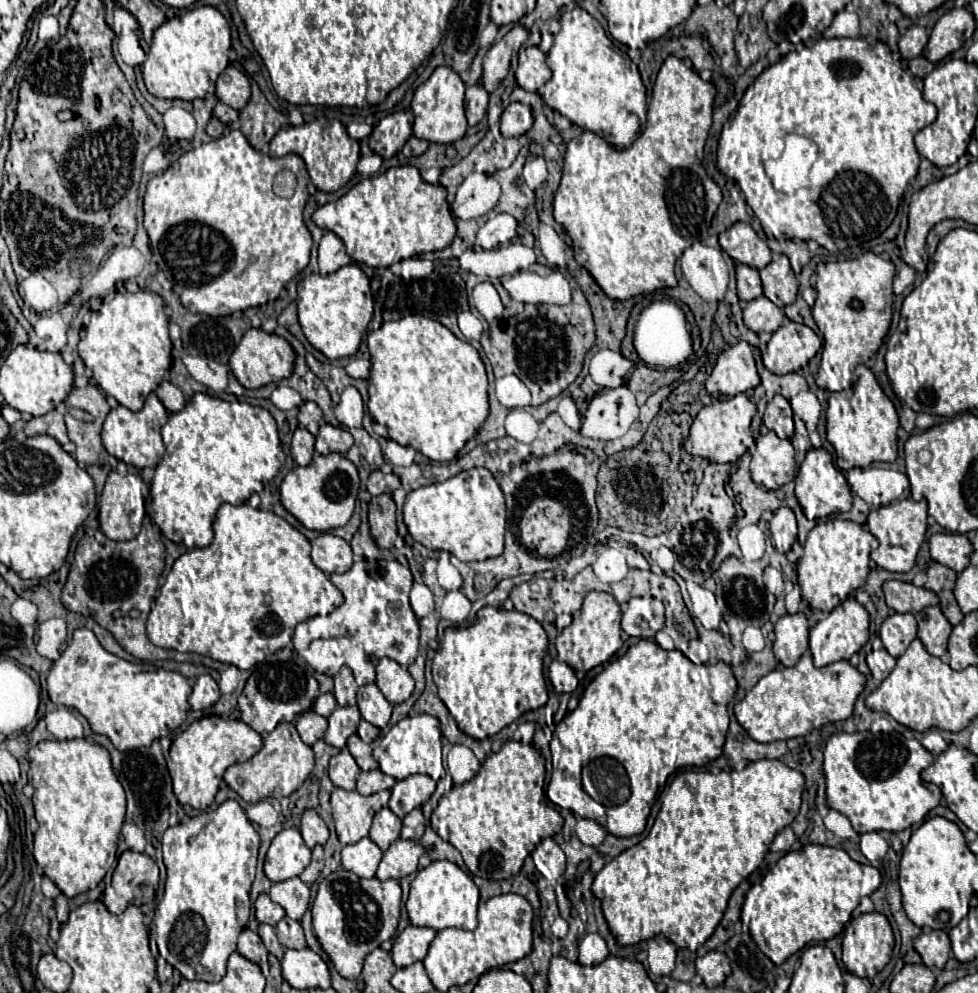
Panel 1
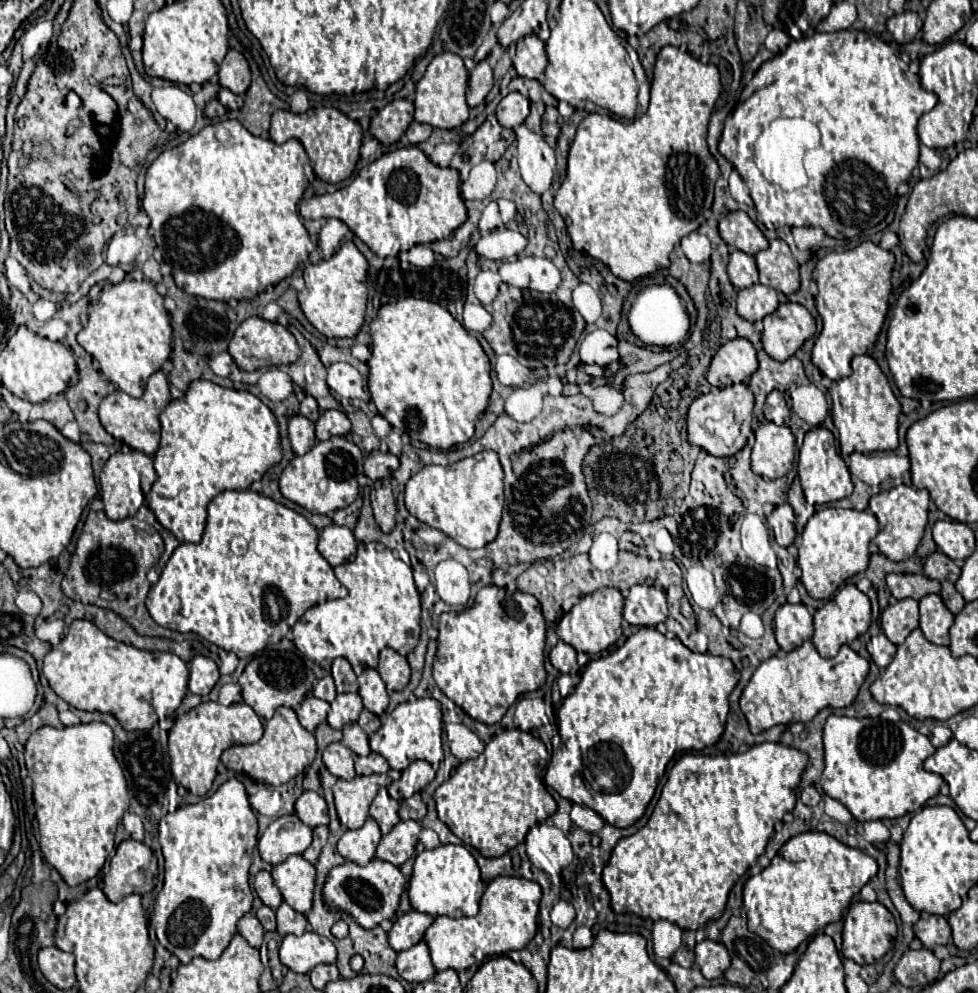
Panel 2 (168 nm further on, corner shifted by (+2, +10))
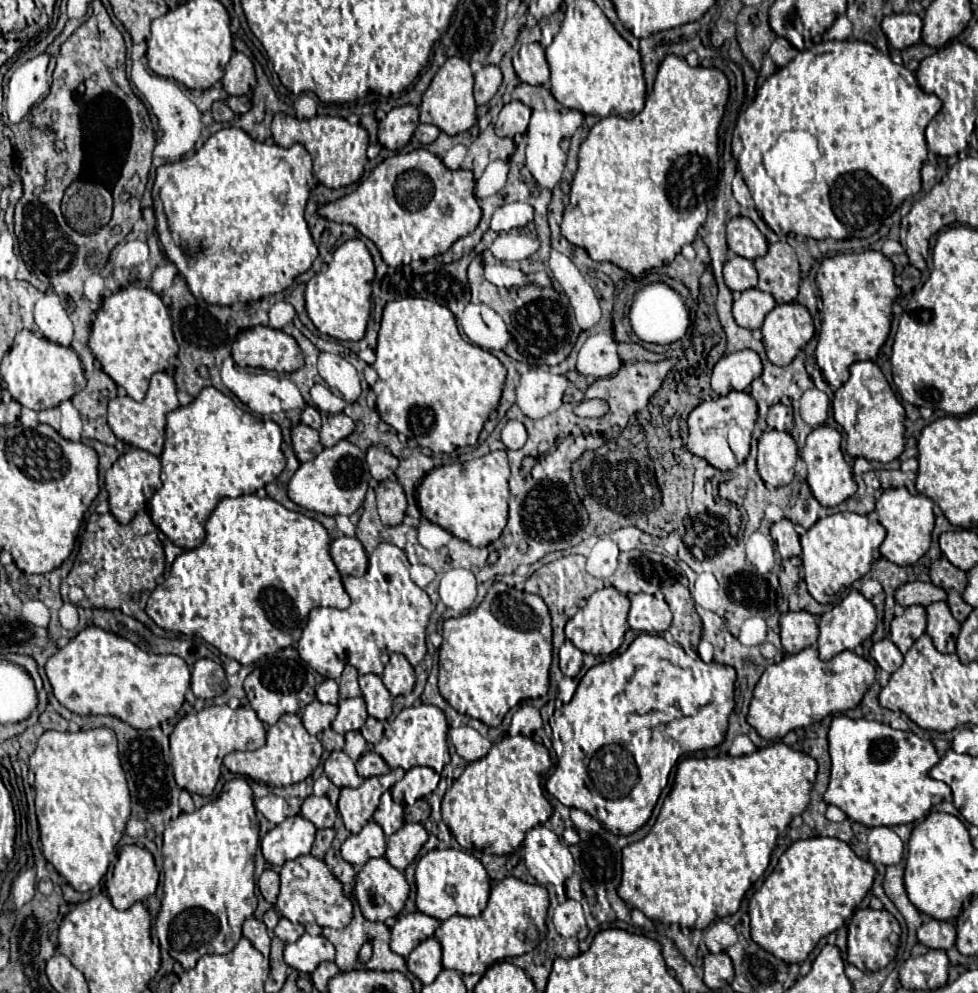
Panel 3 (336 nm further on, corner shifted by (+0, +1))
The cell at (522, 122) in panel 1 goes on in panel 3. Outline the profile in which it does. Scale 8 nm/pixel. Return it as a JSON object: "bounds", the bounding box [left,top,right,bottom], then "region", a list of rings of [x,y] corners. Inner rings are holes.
{"bounds":[497,101,531,137],"region":[[[511,101],[499,113],[497,131],[505,137],[515,137],[519,133],[525,133],[529,125],[529,115],[531,109],[527,105],[523,105],[521,101]]]}

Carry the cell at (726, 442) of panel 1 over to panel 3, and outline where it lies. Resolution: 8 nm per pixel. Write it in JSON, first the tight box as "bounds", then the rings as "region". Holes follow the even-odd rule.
{"bounds":[687,391,757,471],"region":[[[731,391],[729,395],[723,395],[719,399],[709,399],[703,401],[701,405],[697,405],[687,419],[689,425],[689,437],[687,437],[687,449],[709,461],[715,469],[719,471],[731,471],[737,465],[741,465],[747,455],[749,455],[749,443],[751,443],[751,431],[755,427],[757,421],[757,402],[749,393],[743,391]],[[737,421],[737,453],[729,447],[729,429],[731,423]]]}

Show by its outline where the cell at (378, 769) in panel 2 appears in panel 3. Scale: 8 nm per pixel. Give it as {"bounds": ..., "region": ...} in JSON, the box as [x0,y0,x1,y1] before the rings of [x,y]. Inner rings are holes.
{"bounds":[357,751,391,777],"region":[[[367,751],[357,763],[357,773],[361,775],[361,777],[375,777],[375,775],[385,775],[385,773],[389,773],[391,769],[389,769],[389,765],[383,761],[383,757],[381,755],[377,755],[375,751]]]}

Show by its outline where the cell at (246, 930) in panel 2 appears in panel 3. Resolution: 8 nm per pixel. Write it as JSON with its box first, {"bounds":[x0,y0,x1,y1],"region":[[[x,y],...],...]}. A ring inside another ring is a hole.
{"bounds":[243,917,271,957],"region":[[[249,917],[243,923],[243,937],[247,937],[255,949],[259,949],[265,957],[269,955],[269,947],[271,947],[271,937],[269,931],[265,927],[263,921],[257,921],[255,917]]]}

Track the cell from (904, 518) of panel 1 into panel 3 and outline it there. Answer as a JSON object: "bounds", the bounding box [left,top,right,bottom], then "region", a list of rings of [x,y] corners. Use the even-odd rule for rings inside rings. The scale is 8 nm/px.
{"bounds":[875,487,935,567],"region":[[[893,487],[883,491],[883,495],[877,499],[875,511],[877,511],[879,523],[887,529],[887,537],[879,547],[883,557],[903,567],[917,563],[931,545],[931,531],[935,525],[933,501],[925,495],[911,495],[905,487]]]}

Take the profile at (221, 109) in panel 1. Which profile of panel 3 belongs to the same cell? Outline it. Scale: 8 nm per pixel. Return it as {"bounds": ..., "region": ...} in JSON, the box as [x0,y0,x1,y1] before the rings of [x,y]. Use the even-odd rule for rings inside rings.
{"bounds":[227,95,251,115],"region":[[[243,95],[243,97],[229,97],[229,99],[227,99],[227,105],[229,105],[235,113],[241,115],[241,113],[247,113],[247,111],[251,109],[251,99],[245,97],[245,95]]]}

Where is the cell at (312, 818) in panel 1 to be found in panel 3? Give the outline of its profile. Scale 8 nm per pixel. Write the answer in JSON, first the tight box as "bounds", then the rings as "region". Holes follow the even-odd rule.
{"bounds":[301,795,335,829],"region":[[[309,795],[301,807],[301,815],[311,821],[317,829],[333,827],[335,823],[335,807],[329,803],[327,797]]]}

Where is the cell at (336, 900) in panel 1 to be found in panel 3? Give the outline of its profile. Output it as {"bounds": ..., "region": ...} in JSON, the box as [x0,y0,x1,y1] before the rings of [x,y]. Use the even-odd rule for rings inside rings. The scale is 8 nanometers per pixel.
{"bounds":[355,857,409,921],"region":[[[385,857],[369,859],[357,873],[355,897],[371,921],[397,917],[409,897],[409,885],[403,871],[395,869]]]}

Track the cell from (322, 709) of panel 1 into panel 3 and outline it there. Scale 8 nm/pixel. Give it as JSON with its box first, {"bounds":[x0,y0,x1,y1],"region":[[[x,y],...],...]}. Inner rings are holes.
{"bounds":[317,679,339,703],"region":[[[325,679],[319,689],[317,689],[317,699],[321,703],[337,703],[339,701],[339,695],[337,695],[337,683],[333,679]]]}

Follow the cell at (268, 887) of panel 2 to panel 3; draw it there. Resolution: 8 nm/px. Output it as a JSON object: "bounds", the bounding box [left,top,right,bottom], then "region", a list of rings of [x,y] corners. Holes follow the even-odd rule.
{"bounds":[259,869,279,903],"region":[[[265,869],[263,875],[259,877],[259,889],[261,889],[261,895],[269,901],[269,903],[275,903],[277,901],[277,895],[279,895],[279,873],[275,869]]]}

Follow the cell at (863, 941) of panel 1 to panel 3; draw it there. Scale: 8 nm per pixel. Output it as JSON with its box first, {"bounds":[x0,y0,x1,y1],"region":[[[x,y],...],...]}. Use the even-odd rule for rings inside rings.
{"bounds":[847,909,901,971],"region":[[[857,909],[851,923],[849,923],[849,943],[847,943],[847,961],[855,967],[859,967],[861,971],[877,971],[883,969],[895,955],[897,955],[897,947],[899,947],[899,935],[901,935],[901,927],[897,923],[897,919],[881,909]]]}

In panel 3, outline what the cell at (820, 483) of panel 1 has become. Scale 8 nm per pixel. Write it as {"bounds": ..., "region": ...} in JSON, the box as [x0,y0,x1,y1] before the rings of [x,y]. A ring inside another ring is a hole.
{"bounds":[801,425,857,507],"region":[[[819,425],[813,429],[807,437],[807,443],[801,451],[801,459],[807,463],[807,483],[815,495],[815,499],[825,507],[835,507],[843,503],[847,497],[851,497],[857,491],[853,469],[845,463],[841,453],[841,433],[829,425]]]}

